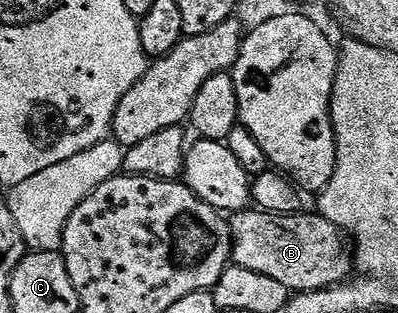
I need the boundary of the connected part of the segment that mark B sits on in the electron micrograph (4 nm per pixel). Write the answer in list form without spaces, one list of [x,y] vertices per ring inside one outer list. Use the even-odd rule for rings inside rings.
[[[250,207],[244,213],[232,214],[232,264],[271,275],[294,294],[331,289],[350,280],[355,261],[346,238],[320,211],[312,212],[266,213]]]

